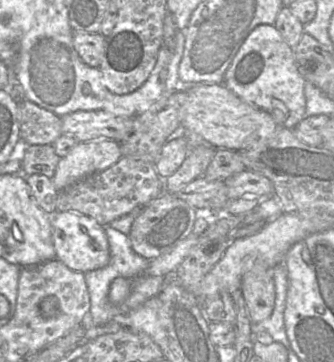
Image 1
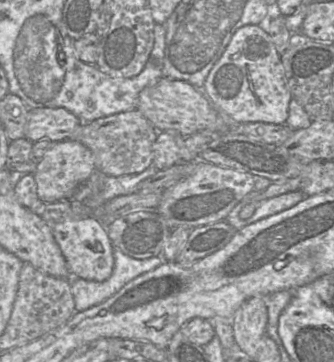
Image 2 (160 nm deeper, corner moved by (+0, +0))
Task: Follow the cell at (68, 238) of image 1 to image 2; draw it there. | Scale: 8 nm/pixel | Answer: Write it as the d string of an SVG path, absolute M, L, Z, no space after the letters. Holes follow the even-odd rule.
M84 216L50 223L53 236L65 257L71 277L104 281L114 270L113 244L105 225L96 217Z

